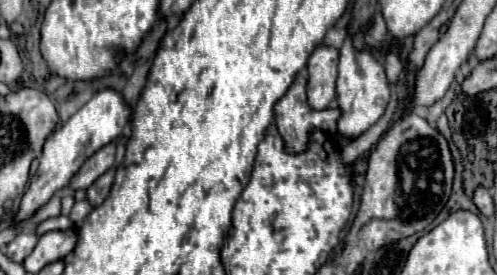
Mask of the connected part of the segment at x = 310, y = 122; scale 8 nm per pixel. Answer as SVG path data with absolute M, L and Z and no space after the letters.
M306 70L298 72L292 86L288 88L288 92L274 104L274 122L278 126L278 132L282 134L282 138L286 140L286 146L290 152L302 152L306 148L306 140L308 134L312 130L322 130L322 132L330 132L336 134L336 120L340 116L338 108L326 108L326 110L312 110L306 102Z

